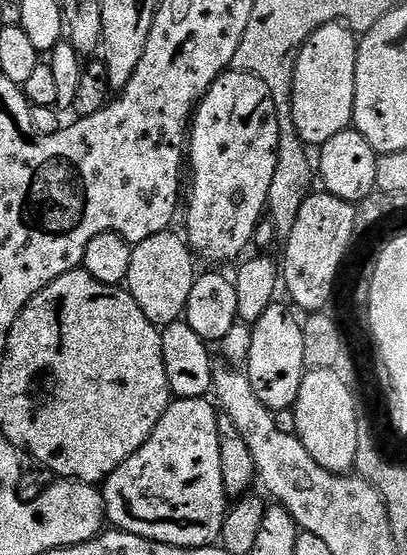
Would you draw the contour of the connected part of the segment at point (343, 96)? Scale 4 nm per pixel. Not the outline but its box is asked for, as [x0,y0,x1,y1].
[293,21,358,148]

